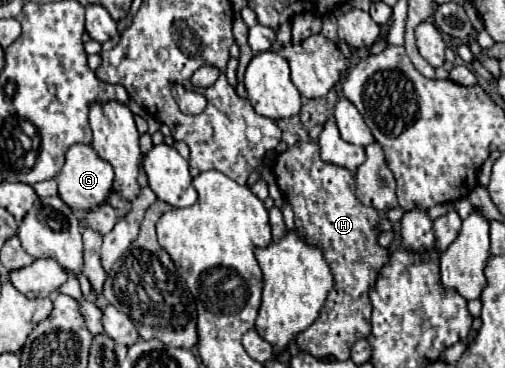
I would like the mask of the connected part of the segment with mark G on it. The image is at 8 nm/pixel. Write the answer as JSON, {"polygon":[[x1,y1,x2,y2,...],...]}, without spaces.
{"polygon":[[75,144,67,150,65,156,65,164,59,172,59,176,55,176,57,186,59,186,59,198,71,206,75,212,83,212,95,206,105,204,107,194,111,192,111,182,113,182,113,168,109,162,101,160,95,150,91,146,85,144]]}

